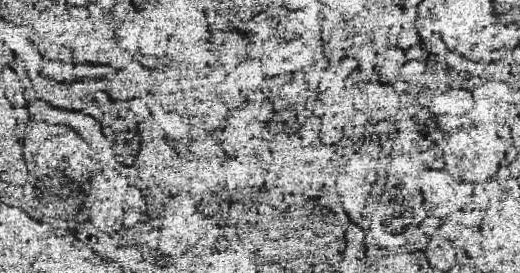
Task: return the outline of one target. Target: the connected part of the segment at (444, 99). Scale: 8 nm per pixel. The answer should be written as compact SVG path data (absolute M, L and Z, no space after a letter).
M446 87L432 99L434 115L464 117L472 107L472 93L466 87Z

